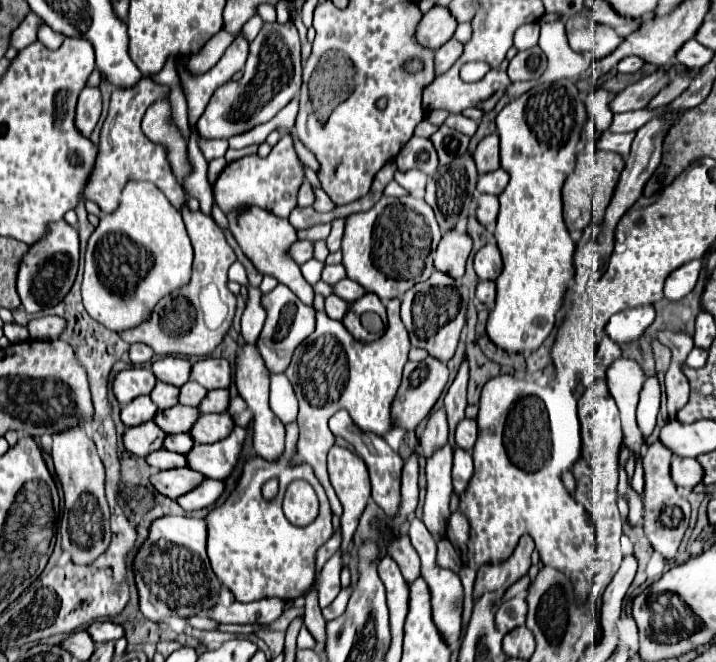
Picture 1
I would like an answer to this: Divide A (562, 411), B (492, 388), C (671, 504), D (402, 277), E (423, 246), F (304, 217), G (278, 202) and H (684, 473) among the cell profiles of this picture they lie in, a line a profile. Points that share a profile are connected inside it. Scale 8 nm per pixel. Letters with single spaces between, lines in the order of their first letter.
A B
C
D E
F
G
H

